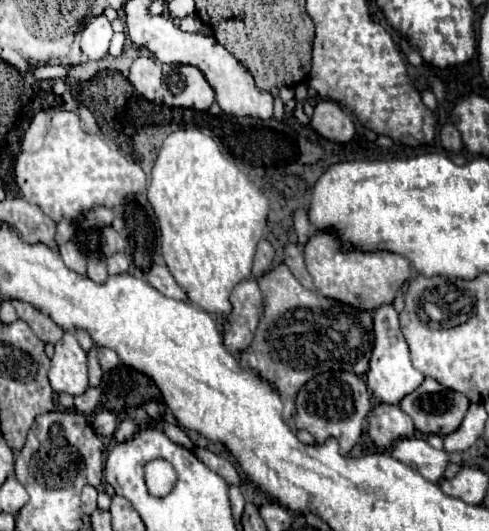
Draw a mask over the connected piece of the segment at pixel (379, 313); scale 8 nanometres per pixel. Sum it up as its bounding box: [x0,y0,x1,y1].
[366,304,424,404]

